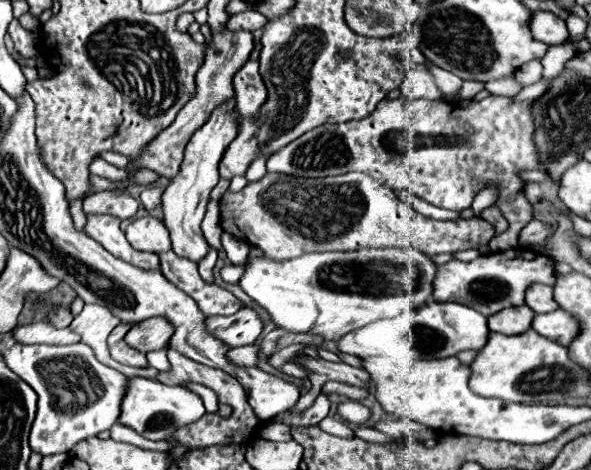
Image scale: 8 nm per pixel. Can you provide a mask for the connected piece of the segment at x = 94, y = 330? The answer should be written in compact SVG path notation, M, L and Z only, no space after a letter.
M84 305L84 309L76 315L76 319L70 323L70 329L82 335L82 343L90 345L96 353L96 359L116 371L120 371L126 377L150 377L156 379L158 371L152 367L126 367L118 361L114 361L110 357L108 345L106 345L106 337L110 335L110 331L118 325L116 317L108 311L108 307L100 307L100 305Z

